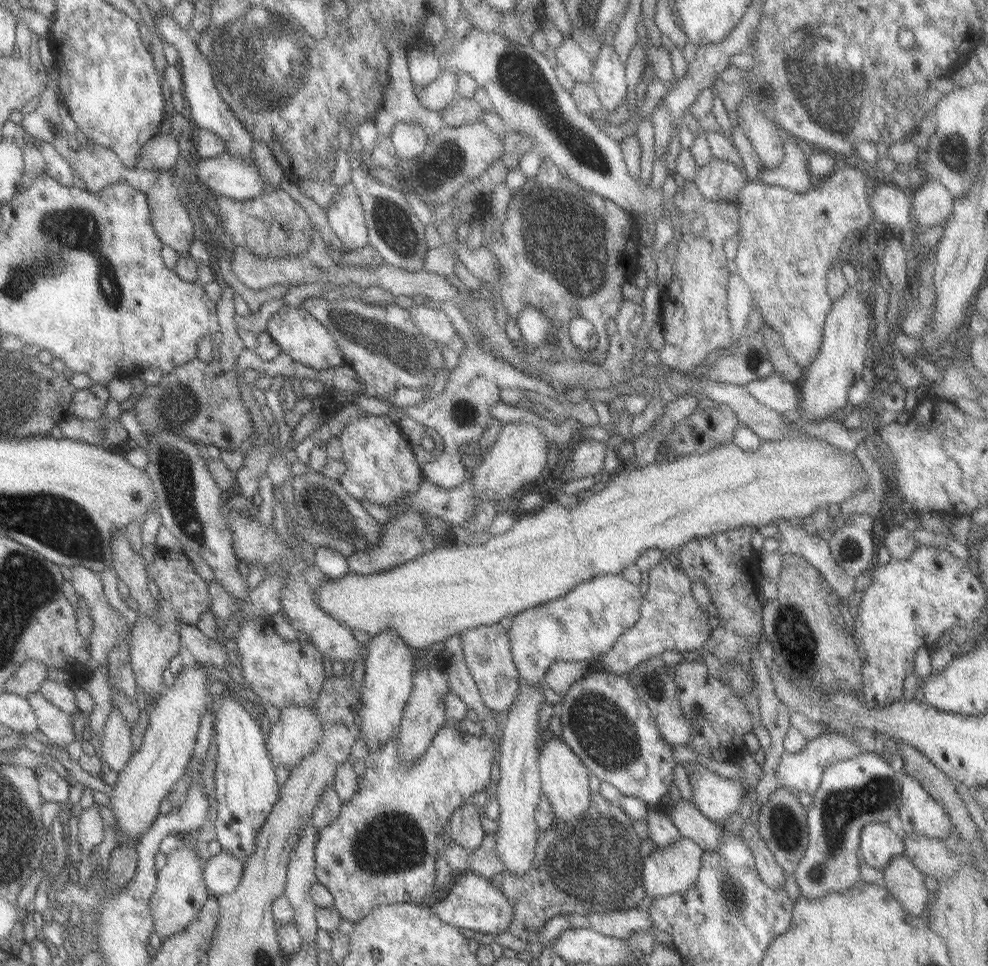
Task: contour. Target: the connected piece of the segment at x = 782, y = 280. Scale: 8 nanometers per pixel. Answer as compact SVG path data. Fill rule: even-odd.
M880 159L874 165L864 166L868 173L848 165L834 170L826 179L815 182L810 190L804 192L780 189L776 185L766 185L761 180L753 182L748 179L736 194L739 231L734 262L737 264L737 273L748 285L753 307L760 312L764 324L780 335L786 353L800 368L810 366L823 340L825 320L833 303L827 293L828 271L842 261L848 242L861 239L868 224L873 224L868 195L878 181L885 179L876 166L878 161Z

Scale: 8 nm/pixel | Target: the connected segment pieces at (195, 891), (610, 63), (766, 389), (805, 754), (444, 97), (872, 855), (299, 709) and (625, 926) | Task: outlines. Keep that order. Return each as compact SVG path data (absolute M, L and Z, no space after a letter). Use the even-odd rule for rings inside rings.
M198 829L190 833L178 833L180 848L166 856L166 866L157 871L157 884L150 902L150 916L154 923L154 932L164 941L175 934L187 930L198 918L202 905L210 897L203 882L204 863L196 852L195 838Z
M603 44L598 60L593 65L591 85L610 114L626 100L625 63L622 63L612 44Z
M772 373L761 380L748 384L750 397L780 415L790 415L798 406L798 383L792 384Z
M824 729L817 737L808 739L804 748L794 754L784 751L780 763L774 770L774 778L777 780L778 788L789 789L797 794L806 793L812 795L820 786L825 768L835 762L854 757L862 752L855 742L848 740L843 734Z
M442 68L441 73L430 84L415 88L415 97L428 110L438 111L450 104L457 97L457 76L453 70Z
M872 822L860 833L862 861L883 870L892 859L904 856L904 842L888 823Z
M285 706L280 710L280 716L271 724L271 731L265 739L268 756L275 766L282 766L287 770L293 769L313 748L316 748L322 736L319 714L313 706Z
M637 907L624 911L610 911L606 914L586 913L585 917L588 919L589 927L604 936L630 940L633 932L649 930L656 942L665 944L664 946L674 950L669 936L654 928L648 910Z

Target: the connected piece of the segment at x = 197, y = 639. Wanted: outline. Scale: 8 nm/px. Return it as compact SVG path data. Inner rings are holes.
M184 622L178 624L178 634L180 635L179 646L186 648L200 665L215 666L222 670L230 666L225 642L223 643L222 640L220 643L217 638L210 639L197 626L184 624Z

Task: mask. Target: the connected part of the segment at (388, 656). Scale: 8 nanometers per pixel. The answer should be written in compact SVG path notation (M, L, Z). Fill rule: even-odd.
M391 631L372 636L368 646L364 683L359 692L359 725L369 752L376 752L392 738L397 738L401 718L412 690L414 651Z

